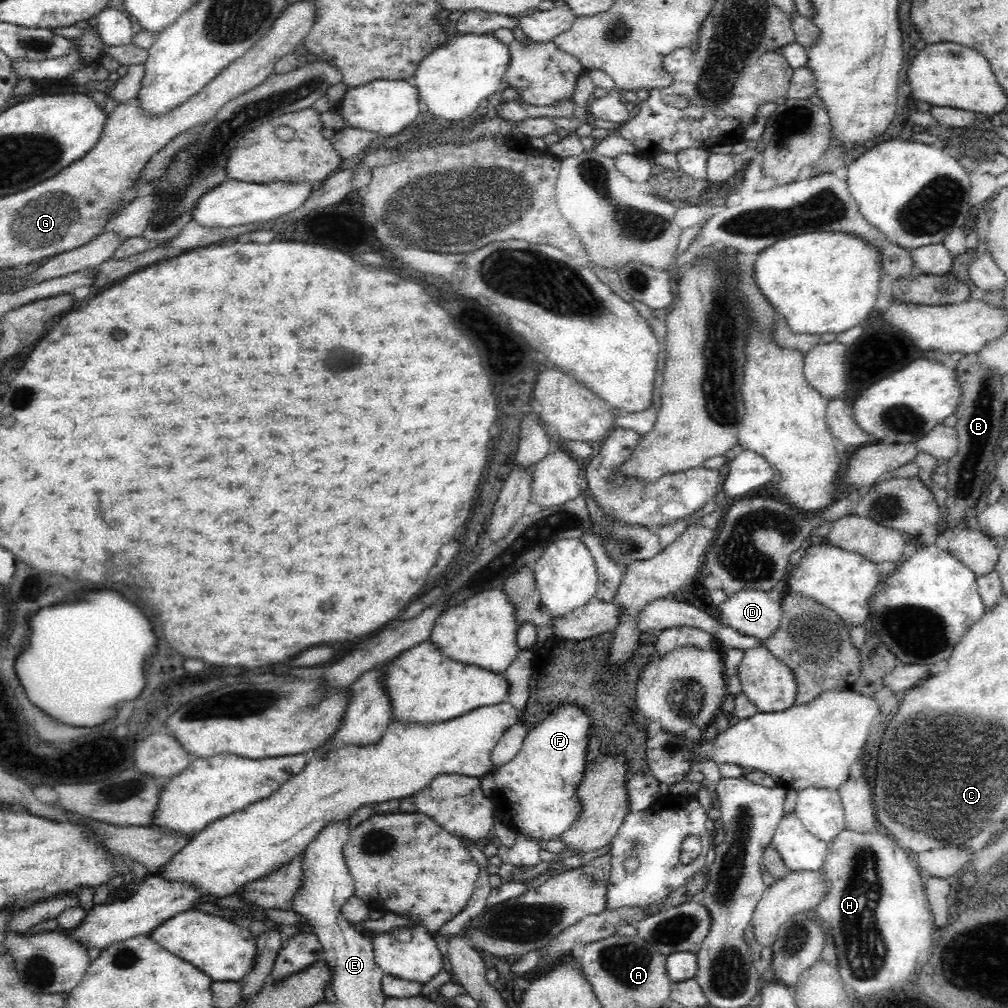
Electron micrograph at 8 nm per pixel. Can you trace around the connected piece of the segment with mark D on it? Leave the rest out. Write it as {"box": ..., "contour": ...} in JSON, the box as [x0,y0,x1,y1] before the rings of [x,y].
{"box":[717,588,781,644],"contour":[[[746,588],[734,592],[717,607],[722,625],[736,628],[744,636],[754,636],[762,644],[780,627],[781,604],[769,596],[769,592]]]}

